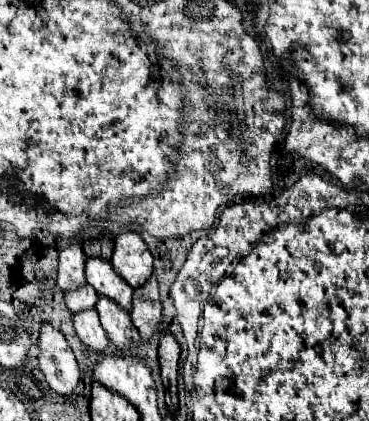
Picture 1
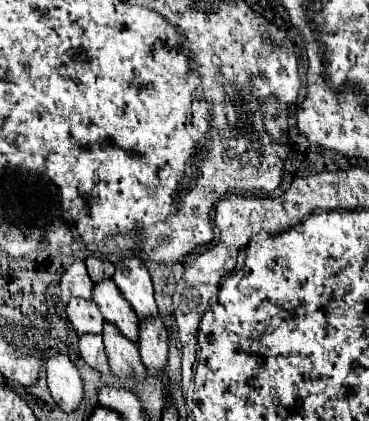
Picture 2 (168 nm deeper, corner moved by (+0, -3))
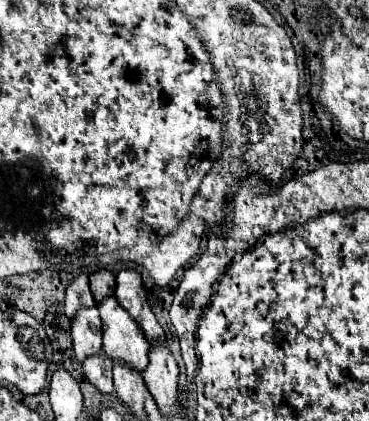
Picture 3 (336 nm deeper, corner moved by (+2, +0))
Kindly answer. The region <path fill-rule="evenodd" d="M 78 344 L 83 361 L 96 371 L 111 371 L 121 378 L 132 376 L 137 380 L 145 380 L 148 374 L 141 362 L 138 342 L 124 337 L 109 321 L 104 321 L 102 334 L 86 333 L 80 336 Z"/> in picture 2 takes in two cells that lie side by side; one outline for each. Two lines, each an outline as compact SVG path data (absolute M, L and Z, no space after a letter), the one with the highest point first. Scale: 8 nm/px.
M104 321L102 339L108 357L110 371L121 378L132 376L137 380L145 380L148 374L141 362L138 342L131 342L120 333L119 328Z
M86 333L80 336L78 344L79 354L87 366L101 373L110 372L102 334Z

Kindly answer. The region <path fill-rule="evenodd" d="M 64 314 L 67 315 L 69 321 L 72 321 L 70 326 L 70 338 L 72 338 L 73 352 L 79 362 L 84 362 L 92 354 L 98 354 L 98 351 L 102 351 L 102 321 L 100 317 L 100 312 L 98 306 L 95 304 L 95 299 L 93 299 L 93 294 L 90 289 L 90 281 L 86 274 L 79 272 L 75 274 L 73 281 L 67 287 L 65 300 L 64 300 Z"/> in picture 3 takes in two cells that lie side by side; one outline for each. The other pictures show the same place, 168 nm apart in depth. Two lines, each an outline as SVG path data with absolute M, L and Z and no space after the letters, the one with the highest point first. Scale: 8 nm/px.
M82 272L75 274L73 281L67 287L63 305L64 314L67 315L69 321L77 317L78 310L96 306L86 274Z
M98 306L78 310L77 317L70 326L73 352L79 362L84 362L92 354L102 351L102 321Z

